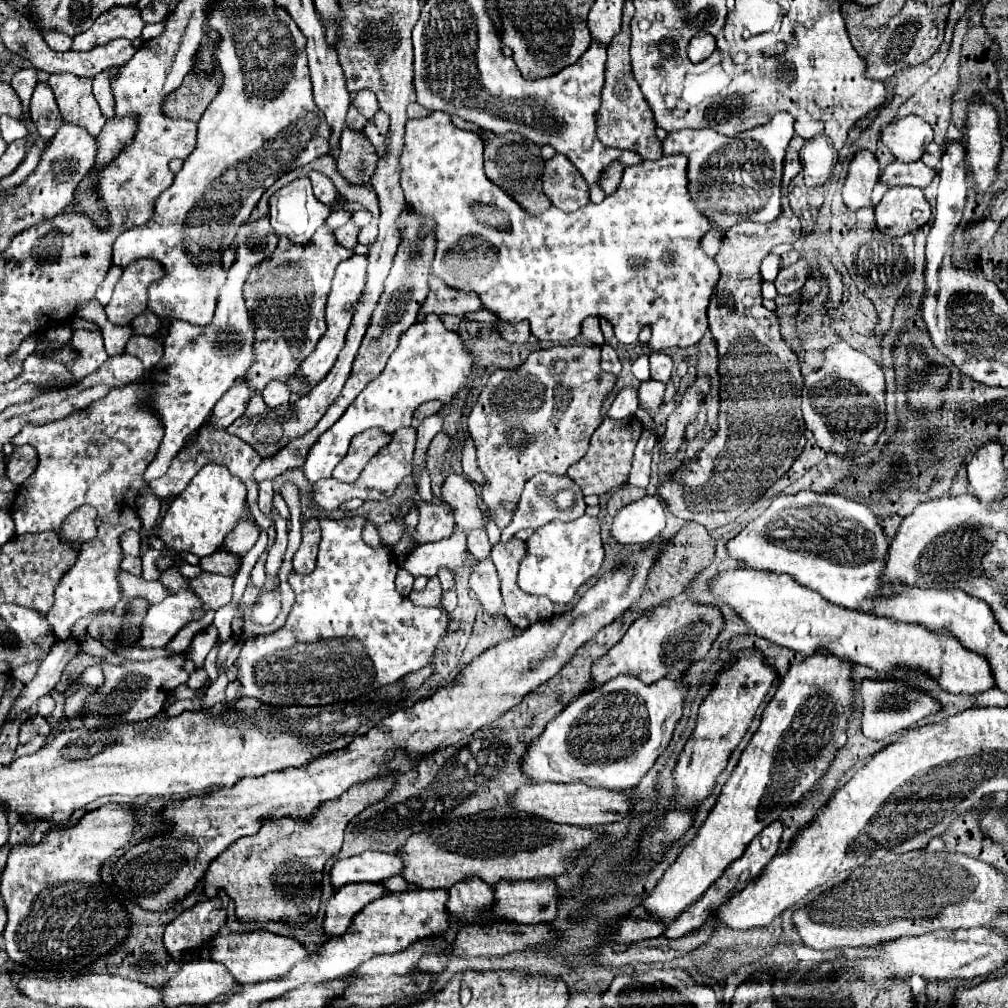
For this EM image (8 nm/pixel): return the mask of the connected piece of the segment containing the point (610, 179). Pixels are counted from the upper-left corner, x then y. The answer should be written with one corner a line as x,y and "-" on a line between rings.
611,162
603,174
601,174
601,180
599,180
599,186
605,190
605,194
613,194
613,190
617,190
617,182
621,182
621,174
623,174
623,164
621,162

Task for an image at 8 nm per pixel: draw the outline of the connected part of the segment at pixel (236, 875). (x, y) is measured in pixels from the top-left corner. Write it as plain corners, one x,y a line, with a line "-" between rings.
395,778
357,786
357,790
343,794
337,802
325,802
319,814
309,822
293,822
293,818
265,822
265,826
261,826
261,836
245,836
233,842
209,864
205,872
205,896
215,898
219,892
225,892
235,902
237,920
241,924
285,922
289,926
305,926
313,922
321,908
325,862
339,854
349,820
367,806
383,800
393,786

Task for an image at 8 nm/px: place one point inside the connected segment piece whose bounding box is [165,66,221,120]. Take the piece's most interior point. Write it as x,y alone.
190,100

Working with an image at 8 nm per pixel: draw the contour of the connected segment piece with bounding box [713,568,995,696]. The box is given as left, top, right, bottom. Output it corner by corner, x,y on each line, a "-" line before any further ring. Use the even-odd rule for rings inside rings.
753,568
723,572
713,580
713,588
721,594
721,602
729,604
757,636
805,656
811,656
817,650
827,650
839,660
865,664
887,674
891,674
897,664
917,666
937,680
941,688
953,694
979,696
995,686
989,660
979,652
967,650
951,632
933,632
917,622
897,622
893,618
833,606
819,592
801,586
789,574
773,574

